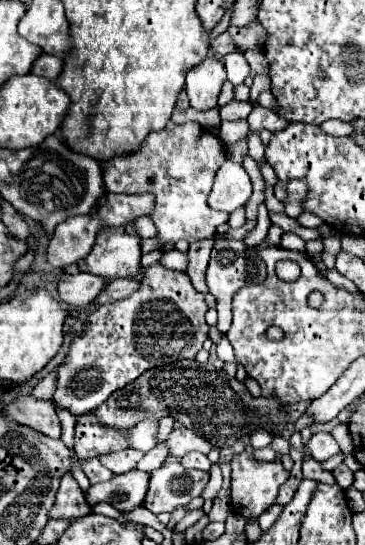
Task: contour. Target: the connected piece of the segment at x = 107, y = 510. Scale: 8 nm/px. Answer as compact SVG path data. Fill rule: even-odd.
M98 503L94 507L92 507L92 511L94 513L102 514L107 517L117 519L117 521L119 521L120 523L123 523L123 525L131 524L131 522L128 521L120 511L118 511L108 503Z

